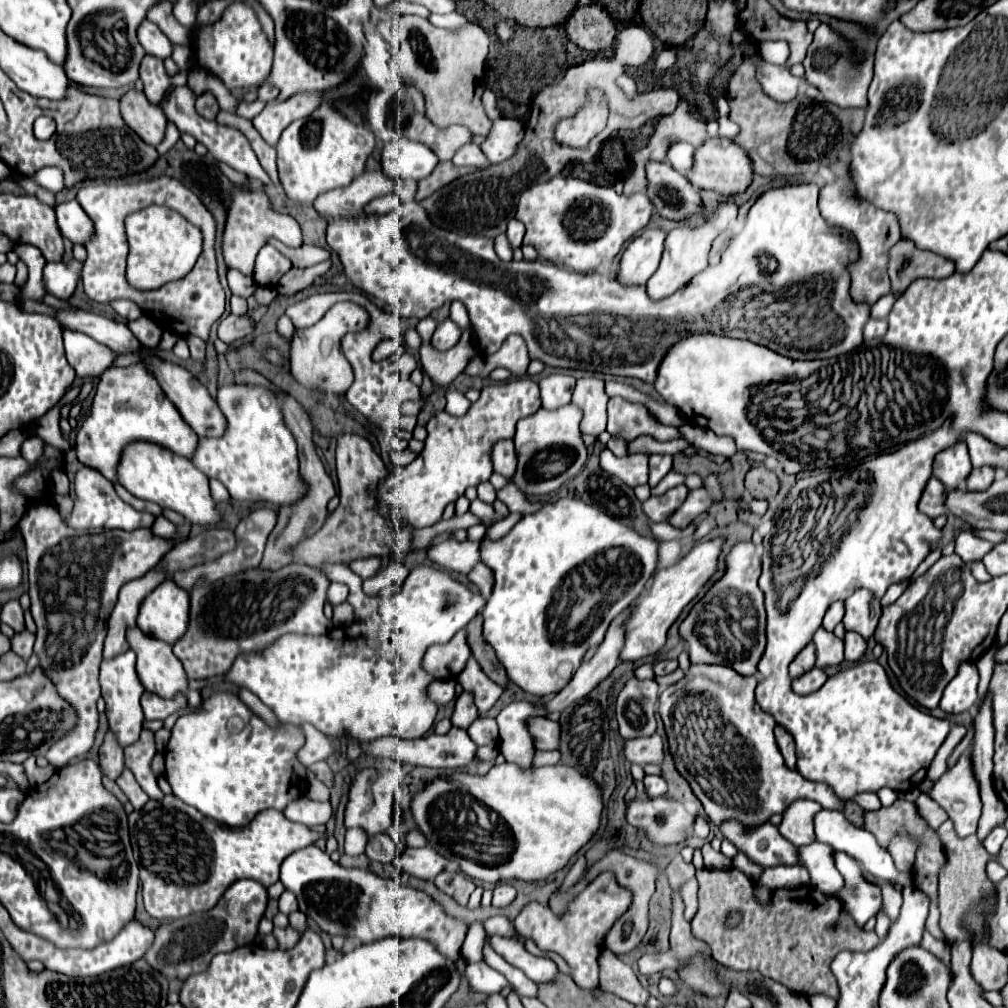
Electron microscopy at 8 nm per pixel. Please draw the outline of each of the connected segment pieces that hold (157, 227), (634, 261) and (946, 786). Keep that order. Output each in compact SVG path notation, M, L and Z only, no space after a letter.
M148 207L128 215L126 233L130 243L126 277L132 287L162 287L168 281L182 279L194 267L202 251L200 229L166 207Z
M644 229L634 237L622 255L620 269L616 273L618 281L624 285L646 283L660 265L664 237L666 233L662 229Z
M964 753L958 763L936 781L928 795L946 809L958 837L976 833L978 819L982 815L982 801L970 763L970 753Z

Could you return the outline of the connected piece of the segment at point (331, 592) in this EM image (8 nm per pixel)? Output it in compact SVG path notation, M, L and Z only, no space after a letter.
M330 583L328 587L328 601L330 605L340 605L348 597L348 587L344 583Z

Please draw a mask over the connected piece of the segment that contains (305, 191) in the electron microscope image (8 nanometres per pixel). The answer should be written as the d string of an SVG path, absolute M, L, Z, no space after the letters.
M322 103L310 117L298 119L288 125L278 143L278 173L286 197L312 205L314 199L330 189L346 187L354 177L364 171L368 155L376 147L372 131L358 127L336 113L328 103Z

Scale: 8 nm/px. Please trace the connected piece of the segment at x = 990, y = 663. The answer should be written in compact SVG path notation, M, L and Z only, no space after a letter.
M994 647L990 651L986 651L978 661L978 671L980 671L980 685L978 685L978 695L986 697L986 691L988 691L988 683L990 683L990 675L992 675L992 669L994 669Z

